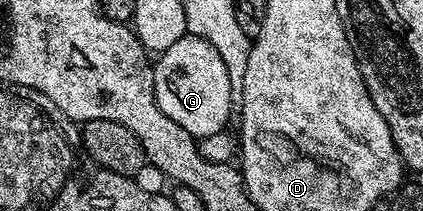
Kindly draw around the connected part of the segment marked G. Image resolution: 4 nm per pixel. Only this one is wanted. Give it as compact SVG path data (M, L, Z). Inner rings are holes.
M190 33L175 41L156 59L153 67L153 95L162 112L171 116L179 128L198 140L225 130L229 113L235 110L231 82L223 58L206 38L197 38Z

